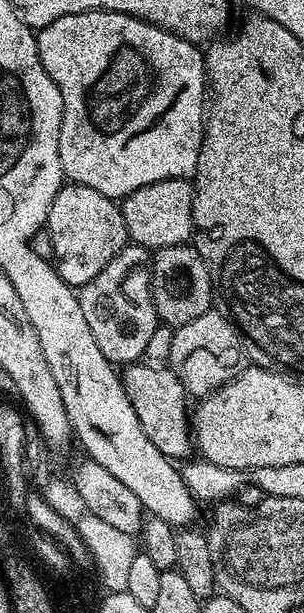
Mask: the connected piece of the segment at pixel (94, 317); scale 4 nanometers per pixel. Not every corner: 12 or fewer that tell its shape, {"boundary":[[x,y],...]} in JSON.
{"boundary":[[127,244],[77,299],[109,362],[159,325],[150,251]]}

